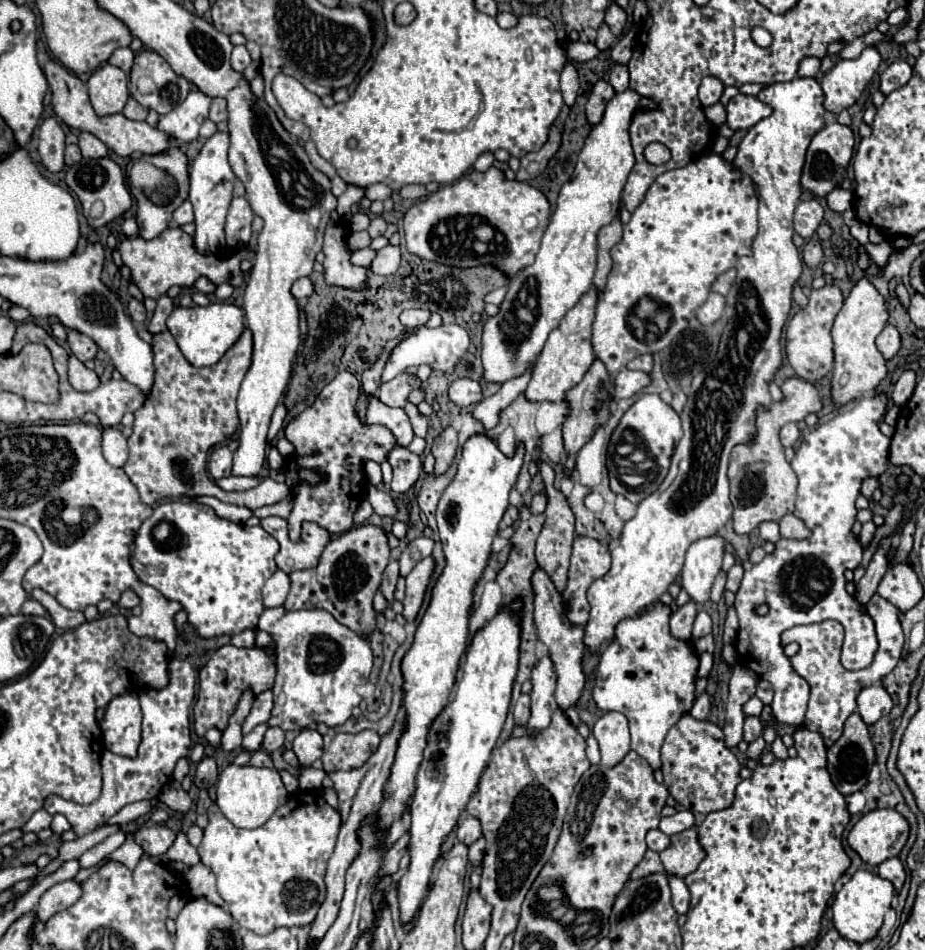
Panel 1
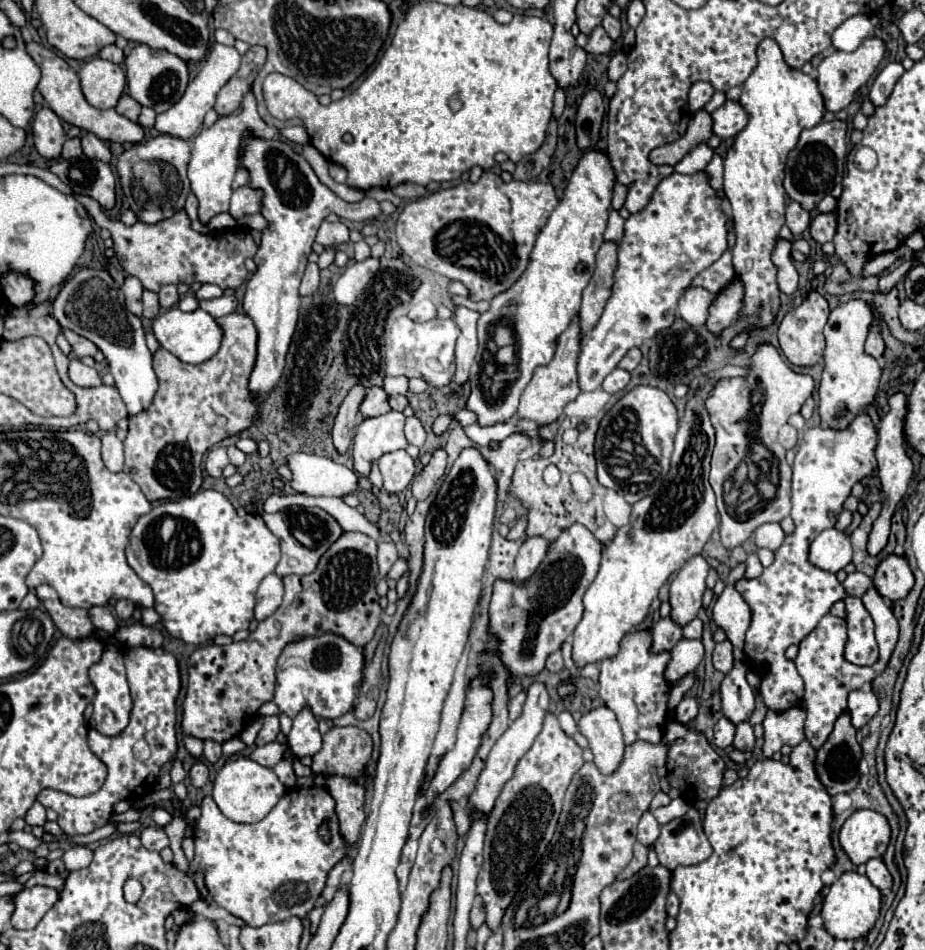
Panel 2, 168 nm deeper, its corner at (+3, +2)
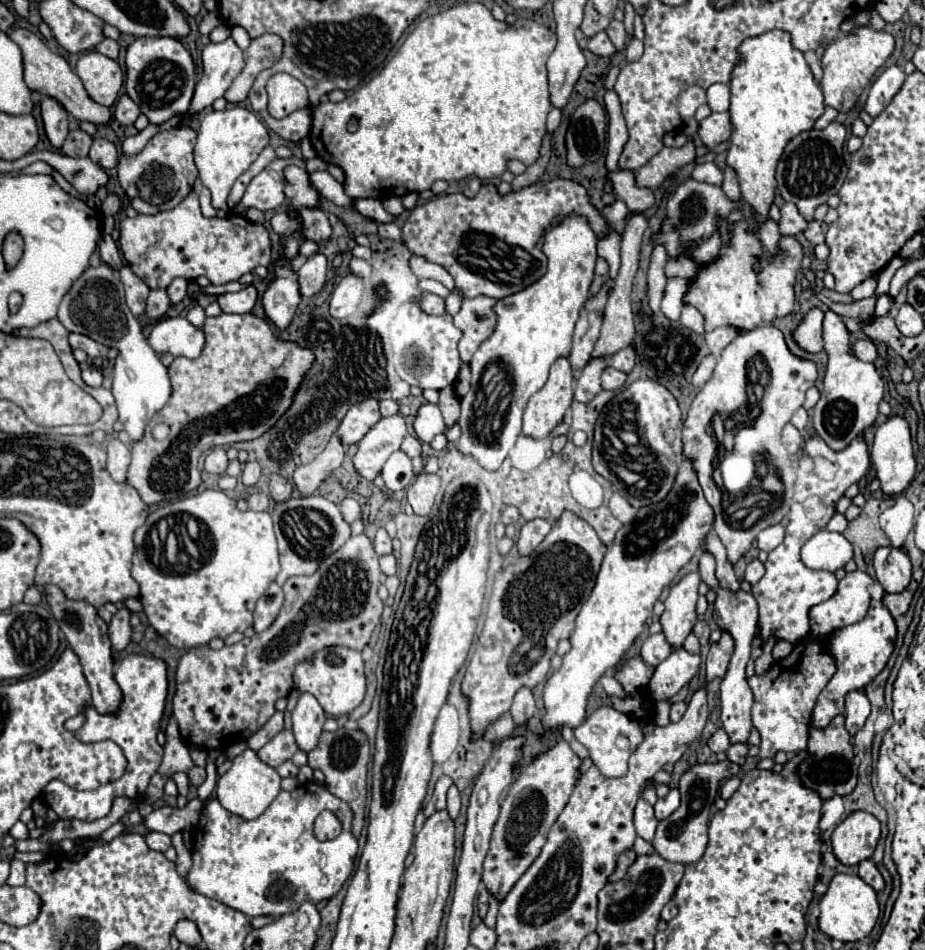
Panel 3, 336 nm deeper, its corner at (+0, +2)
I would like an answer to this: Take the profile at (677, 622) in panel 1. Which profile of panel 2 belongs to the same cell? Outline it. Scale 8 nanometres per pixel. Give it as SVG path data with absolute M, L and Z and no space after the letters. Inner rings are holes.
M670 617L654 623L650 631L652 631L652 647L650 647L652 653L670 651L682 639L682 627L672 623Z

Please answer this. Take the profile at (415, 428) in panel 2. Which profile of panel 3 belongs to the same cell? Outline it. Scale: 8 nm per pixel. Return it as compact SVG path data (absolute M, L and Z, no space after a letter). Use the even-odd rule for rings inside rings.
M407 435L401 445L401 451L405 451L409 457L421 455L421 441L417 439L417 435Z

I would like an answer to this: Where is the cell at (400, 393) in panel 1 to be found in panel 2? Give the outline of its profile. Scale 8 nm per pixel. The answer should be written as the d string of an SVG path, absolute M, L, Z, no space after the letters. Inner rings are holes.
M372 387L366 391L364 395L364 401L360 405L360 415L364 419L370 419L370 417L378 417L378 415L384 415L388 413L388 395L384 393L382 387Z

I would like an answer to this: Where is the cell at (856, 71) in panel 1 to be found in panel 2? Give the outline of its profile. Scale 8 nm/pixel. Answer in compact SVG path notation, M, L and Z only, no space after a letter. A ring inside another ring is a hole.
M868 37L862 41L862 45L852 51L852 53L844 53L844 51L834 51L832 55L824 57L822 63L818 65L816 73L818 73L818 89L824 97L824 105L828 111L836 113L840 109L846 109L850 105L850 101L854 99L854 93L872 77L872 73L876 71L876 67L880 65L882 57L884 57L886 45L882 39L878 37Z

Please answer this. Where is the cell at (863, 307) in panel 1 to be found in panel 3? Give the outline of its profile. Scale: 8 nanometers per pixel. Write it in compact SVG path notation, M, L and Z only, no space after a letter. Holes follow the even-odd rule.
M825 311L823 321L825 351L829 357L827 373L823 379L823 391L819 403L813 407L813 425L817 435L835 451L845 449L851 439L863 433L879 415L879 403L883 399L885 383L873 363L863 363L855 357L851 345L851 333L847 331L841 317L833 311Z

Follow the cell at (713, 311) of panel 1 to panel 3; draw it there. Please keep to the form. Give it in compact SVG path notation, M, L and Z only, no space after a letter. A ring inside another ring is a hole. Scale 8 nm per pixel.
M683 305L683 313L681 313L681 323L697 333L705 333L703 331L703 317L701 313L693 307L693 305Z

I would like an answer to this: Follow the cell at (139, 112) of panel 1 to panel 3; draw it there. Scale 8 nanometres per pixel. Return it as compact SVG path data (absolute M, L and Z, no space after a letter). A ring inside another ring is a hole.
M121 95L119 101L117 101L117 105L115 105L115 119L121 125L133 125L139 115L141 115L139 105L135 105L135 101L131 101L131 97Z

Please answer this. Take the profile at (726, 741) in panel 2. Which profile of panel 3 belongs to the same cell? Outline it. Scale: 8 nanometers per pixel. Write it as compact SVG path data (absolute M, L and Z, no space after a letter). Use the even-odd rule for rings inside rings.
M717 729L717 731L713 733L713 737L709 739L709 743L707 743L707 745L711 747L711 751L719 753L719 751L727 751L731 743L729 743L729 737L727 737L725 729Z

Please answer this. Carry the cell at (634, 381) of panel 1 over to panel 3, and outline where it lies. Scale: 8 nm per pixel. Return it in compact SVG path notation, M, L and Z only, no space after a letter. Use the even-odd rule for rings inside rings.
M607 367L601 375L601 383L603 383L603 389L623 389L625 387L625 381L627 381L627 375L623 371L617 371L613 367Z

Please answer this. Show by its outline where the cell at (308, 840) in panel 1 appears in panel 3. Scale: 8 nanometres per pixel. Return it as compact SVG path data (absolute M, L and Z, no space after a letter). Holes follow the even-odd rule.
M315 781L299 785L295 791L281 791L277 799L265 809L265 813L253 821L245 821L237 815L231 815L215 797L205 803L199 825L193 831L193 867L187 875L191 887L195 887L205 897L217 899L227 907L241 911L247 917L271 915L281 917L287 913L295 913L301 903L311 901L319 903L323 899L331 899L341 885L349 879L355 867L357 855L357 839L351 833L351 807L327 791L325 785ZM321 811L333 811L343 823L343 831L333 841L319 841L313 835L313 821Z

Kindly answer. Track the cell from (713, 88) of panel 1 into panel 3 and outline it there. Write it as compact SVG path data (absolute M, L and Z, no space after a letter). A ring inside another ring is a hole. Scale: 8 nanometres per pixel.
M691 85L689 89L685 89L677 101L677 111L683 119L691 119L697 111L699 105L707 103L707 93L703 87L699 85Z

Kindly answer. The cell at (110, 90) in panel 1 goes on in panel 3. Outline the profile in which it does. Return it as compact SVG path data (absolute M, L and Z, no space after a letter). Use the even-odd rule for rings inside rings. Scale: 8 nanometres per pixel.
M89 51L81 55L75 71L93 101L105 107L111 107L117 101L125 77L116 60L97 51Z

